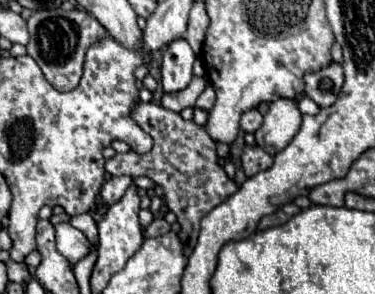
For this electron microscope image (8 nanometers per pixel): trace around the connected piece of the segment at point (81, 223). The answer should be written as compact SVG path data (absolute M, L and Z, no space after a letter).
M89 212L79 214L79 216L73 216L71 218L71 226L79 228L91 240L91 246L97 244L97 224L95 224L95 220L93 220L93 216Z

